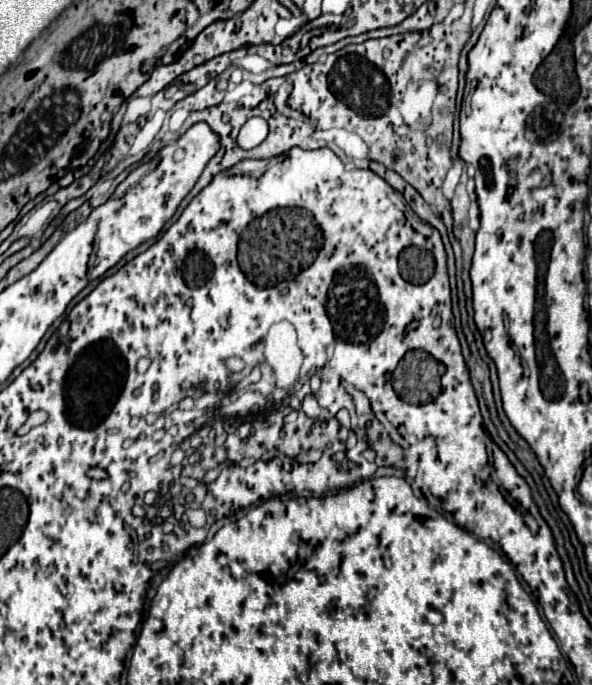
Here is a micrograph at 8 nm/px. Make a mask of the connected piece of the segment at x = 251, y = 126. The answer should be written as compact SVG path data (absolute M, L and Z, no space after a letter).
M250 117L238 135L238 145L242 149L254 149L268 135L268 123L262 117Z

